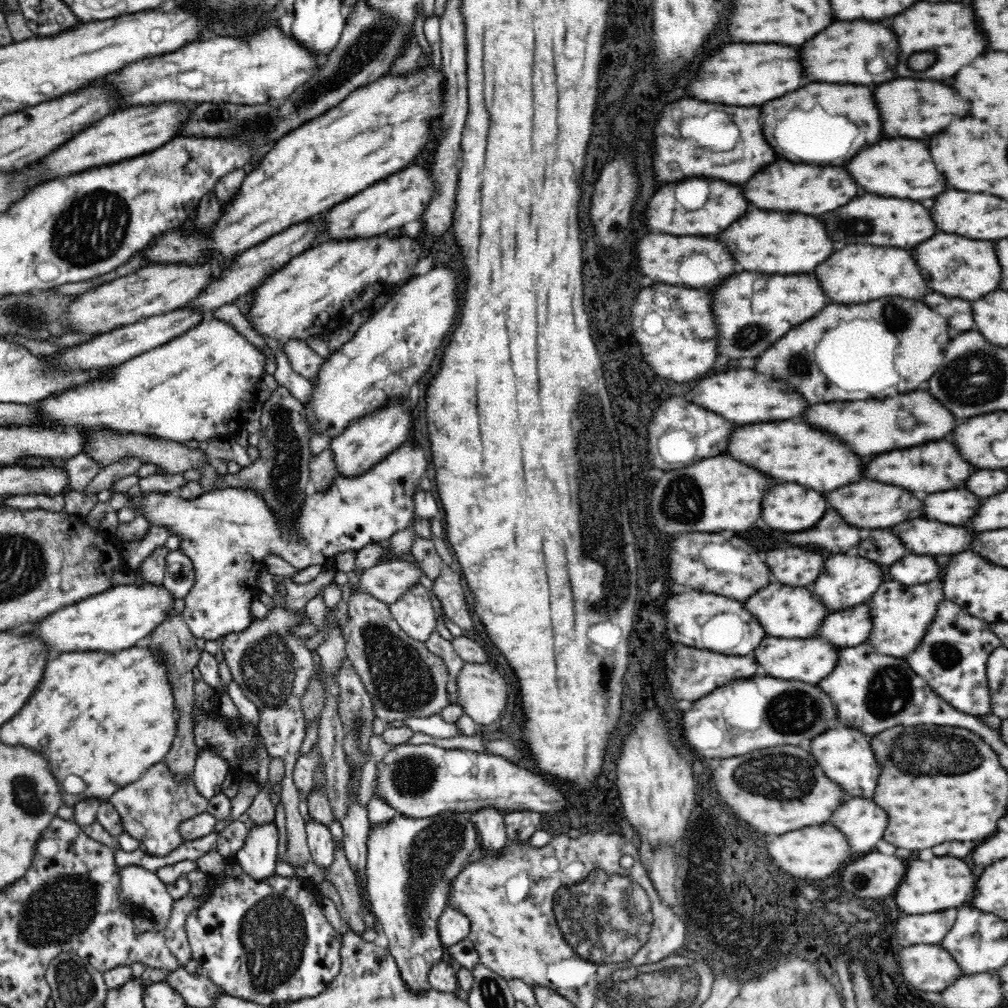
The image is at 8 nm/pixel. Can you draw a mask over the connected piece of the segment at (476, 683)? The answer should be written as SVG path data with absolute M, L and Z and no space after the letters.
M462 660L456 686L456 704L478 726L496 722L508 706L508 682L490 664Z

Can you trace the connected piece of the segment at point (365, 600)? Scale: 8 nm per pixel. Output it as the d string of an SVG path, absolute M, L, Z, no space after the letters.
M359 590L349 599L348 616L348 621L343 625L346 641L345 651L360 677L364 689L368 691L372 700L374 716L378 716L386 723L393 722L397 725L400 720L406 720L413 716L424 718L434 716L434 714L440 715L443 708L452 704L450 693L446 688L450 672L444 659L428 650L424 642L410 638L394 620L387 604L381 603L378 599Z

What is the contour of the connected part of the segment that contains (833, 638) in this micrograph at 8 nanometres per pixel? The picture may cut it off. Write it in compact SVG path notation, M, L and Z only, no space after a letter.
M862 603L851 609L826 615L814 638L822 639L837 649L843 649L866 643L871 630L872 621L868 618L868 605Z

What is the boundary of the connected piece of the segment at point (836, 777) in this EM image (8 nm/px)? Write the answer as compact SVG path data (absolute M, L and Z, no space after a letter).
M843 725L828 729L812 739L808 751L824 775L842 789L845 798L870 798L876 790L880 770L868 743L868 735L861 733L860 729Z

